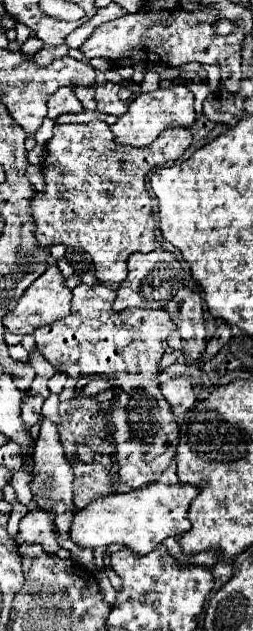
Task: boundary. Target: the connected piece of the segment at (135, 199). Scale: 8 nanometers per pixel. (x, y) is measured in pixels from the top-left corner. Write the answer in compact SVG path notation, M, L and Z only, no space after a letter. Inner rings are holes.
M105 121L55 125L53 139L47 143L47 157L41 163L45 191L35 191L29 203L35 221L37 243L41 247L51 247L57 243L63 243L65 247L79 247L91 255L95 263L95 277L101 283L121 283L127 277L127 257L135 251L149 253L157 245L157 199L145 187L147 173L157 165L179 159L191 141L193 133L187 127L167 127L151 145L129 147L113 141L111 129Z

